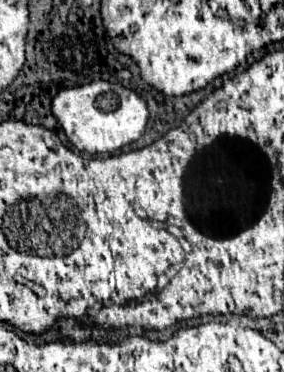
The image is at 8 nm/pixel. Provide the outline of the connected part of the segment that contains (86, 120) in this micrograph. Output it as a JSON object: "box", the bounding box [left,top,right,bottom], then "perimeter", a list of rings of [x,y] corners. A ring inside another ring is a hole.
{"box":[52,81,150,153],"perimeter":[[[92,81],[88,85],[62,89],[52,99],[52,113],[64,129],[68,141],[86,153],[112,153],[132,141],[140,139],[146,131],[150,113],[146,101],[132,89],[114,85],[110,81]]]}

